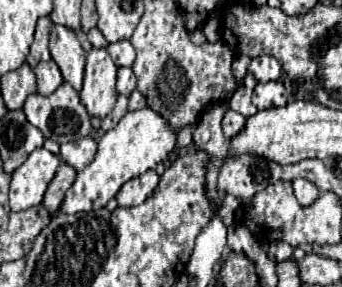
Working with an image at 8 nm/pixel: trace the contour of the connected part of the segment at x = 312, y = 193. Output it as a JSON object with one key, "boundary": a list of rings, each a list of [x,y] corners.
{"boundary":[[[295,178],[293,180],[293,190],[295,190],[297,200],[303,206],[309,206],[309,204],[313,204],[319,198],[319,188],[313,182],[305,180],[305,178]]]}

